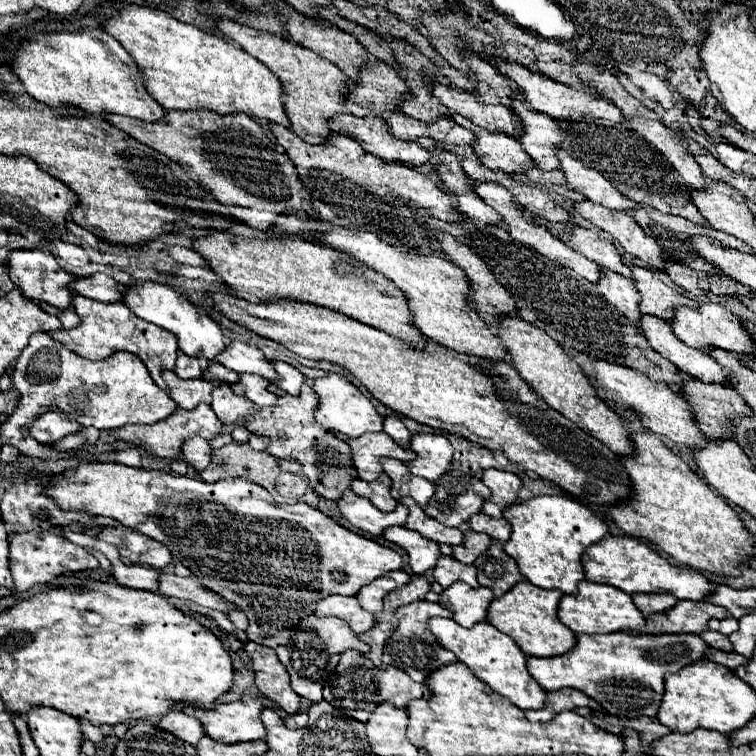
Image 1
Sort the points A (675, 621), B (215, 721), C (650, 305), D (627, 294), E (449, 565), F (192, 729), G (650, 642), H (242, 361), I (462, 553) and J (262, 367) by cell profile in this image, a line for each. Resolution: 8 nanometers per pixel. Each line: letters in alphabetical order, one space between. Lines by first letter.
A
B
C
D
E
F
G
H J
I

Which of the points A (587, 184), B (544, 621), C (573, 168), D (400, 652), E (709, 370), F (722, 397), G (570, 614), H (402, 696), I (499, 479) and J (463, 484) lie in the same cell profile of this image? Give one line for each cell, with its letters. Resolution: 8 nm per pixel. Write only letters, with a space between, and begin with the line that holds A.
A C
B
D
E
F
G
H
I
J

